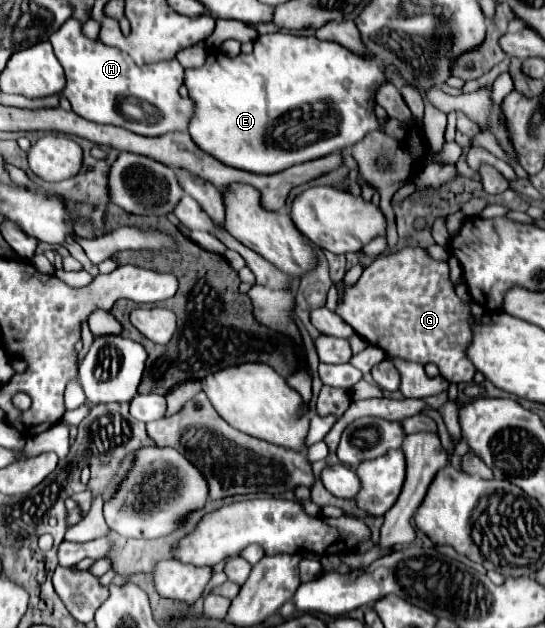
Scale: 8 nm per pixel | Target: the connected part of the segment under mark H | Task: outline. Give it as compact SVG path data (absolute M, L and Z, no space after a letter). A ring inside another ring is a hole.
M69 18L55 34L51 34L51 44L55 50L55 56L59 58L61 66L65 68L65 76L67 76L67 86L63 90L63 94L67 96L67 100L71 102L71 108L75 114L79 114L81 118L87 120L95 120L99 124L113 124L113 126L121 126L125 130L131 130L135 134L151 134L151 136L161 136L167 132L175 132L175 130L187 130L187 118L193 112L193 102L189 98L181 98L179 96L179 88L183 84L183 66L171 58L165 62L153 62L147 64L147 70L143 66L137 66L135 60L127 54L127 50L123 50L123 46L107 46L103 44L99 38L89 38L83 32L83 22ZM123 100L133 100L141 106L151 106L153 112L147 112L151 116L147 116L145 120L133 120L127 118L121 112L121 102Z

